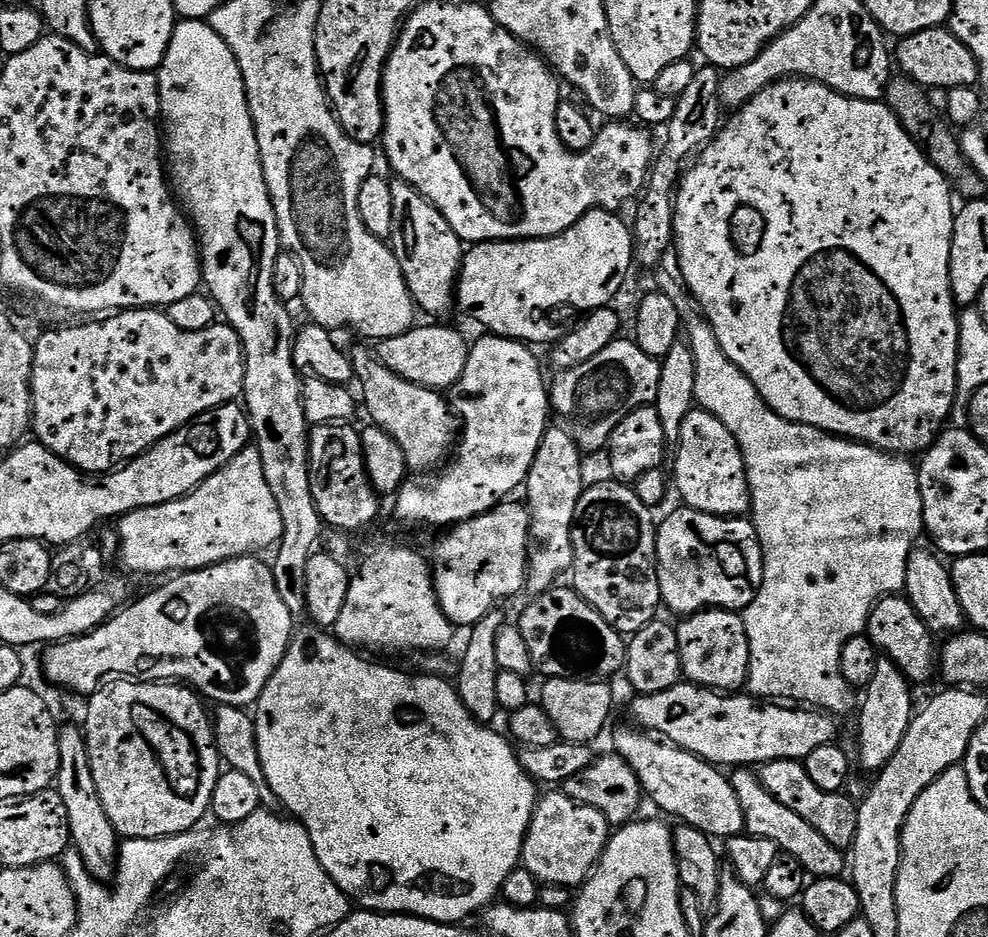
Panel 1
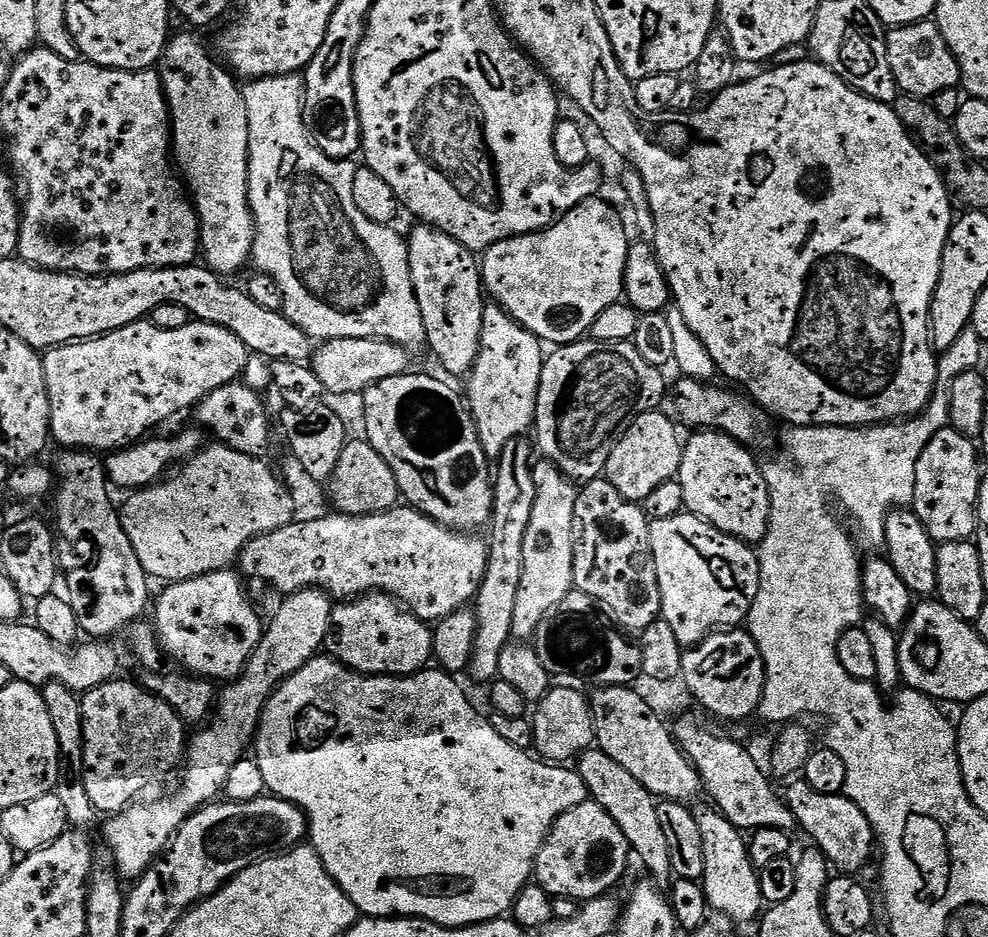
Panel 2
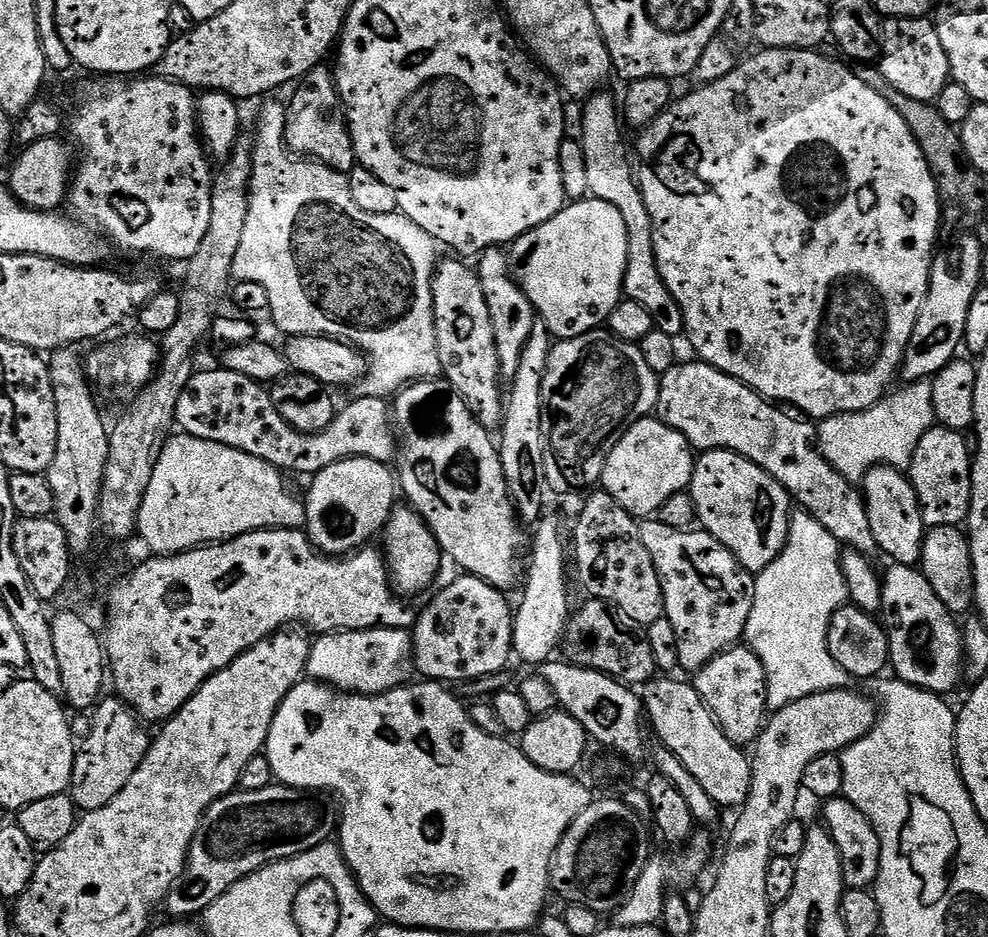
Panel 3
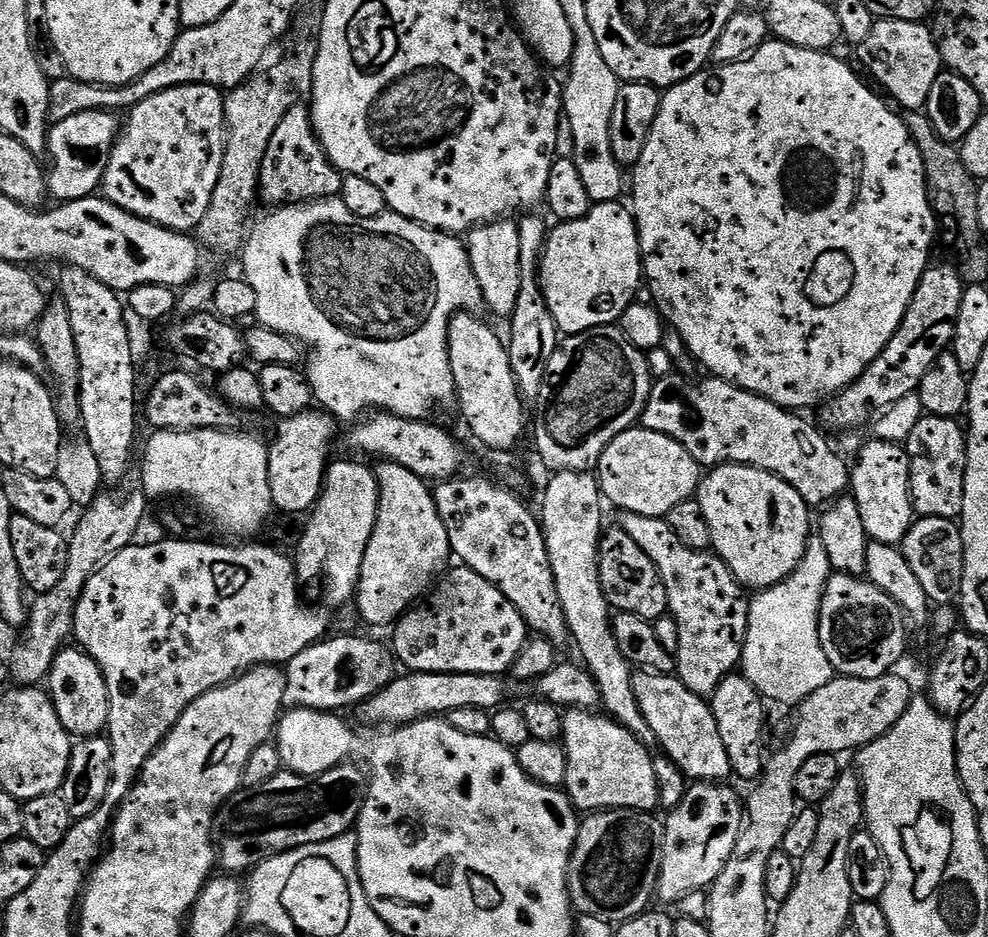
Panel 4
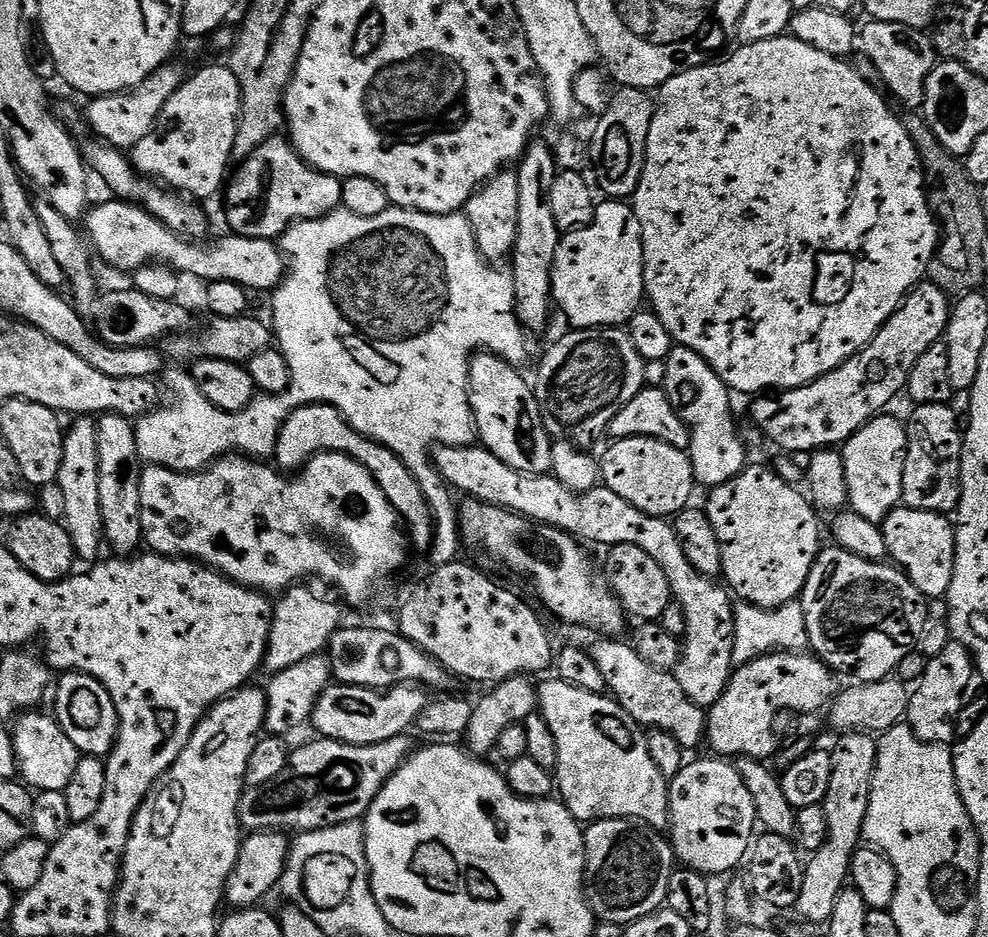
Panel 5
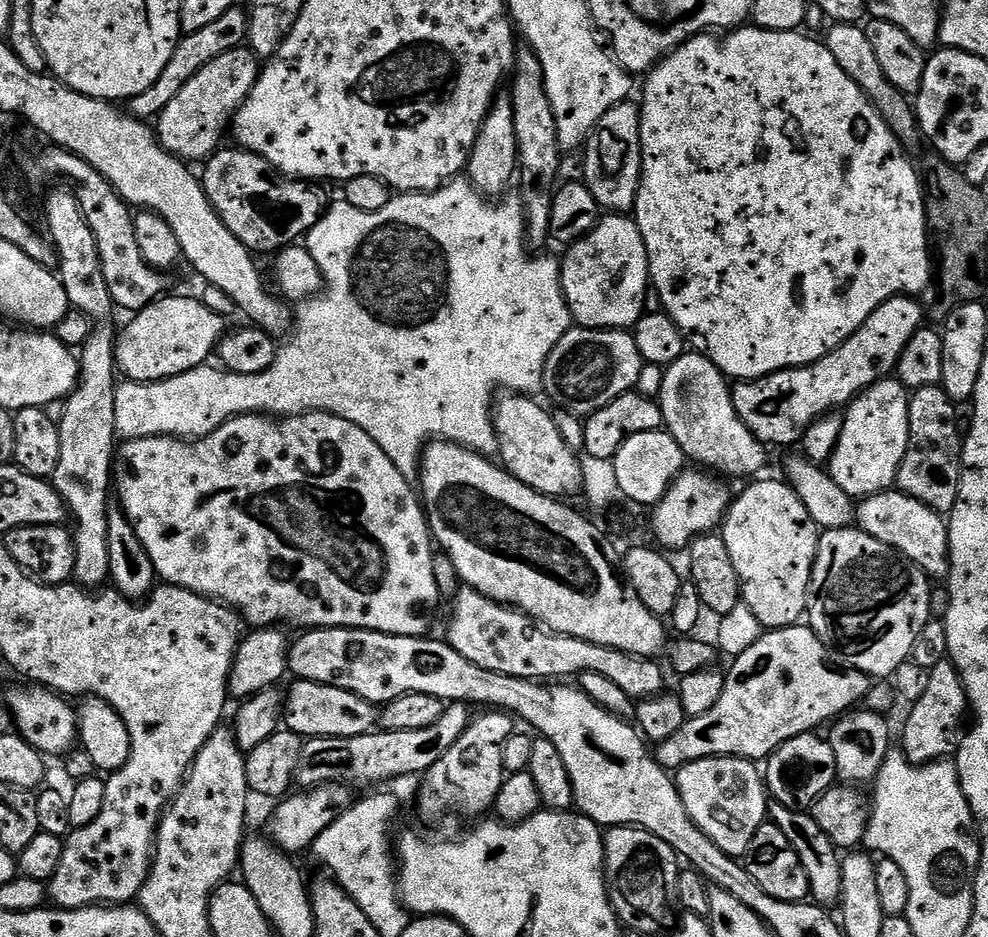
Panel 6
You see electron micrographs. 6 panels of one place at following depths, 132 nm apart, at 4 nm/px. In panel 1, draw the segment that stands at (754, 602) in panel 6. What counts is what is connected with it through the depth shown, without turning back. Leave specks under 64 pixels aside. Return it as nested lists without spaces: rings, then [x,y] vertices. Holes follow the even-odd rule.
[[[693,410],[682,422],[680,431],[680,444],[675,449],[676,455],[676,476],[674,472],[674,488],[680,491],[680,496],[687,507],[705,512],[711,516],[727,516],[729,518],[740,518],[751,509],[752,495],[748,489],[748,475],[744,459],[740,453],[738,442],[726,430],[726,426],[713,412]]]

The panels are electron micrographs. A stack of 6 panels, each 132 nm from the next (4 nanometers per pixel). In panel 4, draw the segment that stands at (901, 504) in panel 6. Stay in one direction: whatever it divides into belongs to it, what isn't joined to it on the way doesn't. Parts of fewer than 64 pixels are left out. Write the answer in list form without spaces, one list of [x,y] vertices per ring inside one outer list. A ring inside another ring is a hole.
[[[929,516],[913,519],[902,551],[906,562],[910,562],[910,570],[914,570],[918,582],[922,582],[922,590],[926,590],[933,605],[957,603],[964,573],[964,543],[956,520]]]

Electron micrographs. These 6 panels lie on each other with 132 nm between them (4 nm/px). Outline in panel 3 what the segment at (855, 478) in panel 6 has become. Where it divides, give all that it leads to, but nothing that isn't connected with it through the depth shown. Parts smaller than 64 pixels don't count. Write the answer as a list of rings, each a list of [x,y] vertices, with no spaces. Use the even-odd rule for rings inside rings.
[[[879,464],[864,475],[862,495],[866,514],[870,518],[870,530],[874,530],[877,549],[881,553],[884,551],[889,556],[889,561],[919,565],[926,529],[912,481],[901,469],[887,468],[885,464]]]

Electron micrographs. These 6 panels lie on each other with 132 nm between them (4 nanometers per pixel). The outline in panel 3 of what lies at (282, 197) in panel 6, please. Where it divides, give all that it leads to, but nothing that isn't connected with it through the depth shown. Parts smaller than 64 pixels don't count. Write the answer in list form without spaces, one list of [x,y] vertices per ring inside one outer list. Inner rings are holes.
[[[328,66],[315,68],[305,74],[295,85],[296,93],[286,104],[284,142],[289,152],[300,158],[315,160],[335,172],[349,173],[357,167],[358,161],[354,142],[350,138],[348,119],[344,113],[344,103],[336,89],[333,69]]]

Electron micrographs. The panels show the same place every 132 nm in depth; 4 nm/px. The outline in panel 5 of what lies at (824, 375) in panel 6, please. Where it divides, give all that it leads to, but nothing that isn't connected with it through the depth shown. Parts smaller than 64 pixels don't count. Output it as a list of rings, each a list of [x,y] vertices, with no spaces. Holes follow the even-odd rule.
[[[921,282],[908,293],[900,308],[880,327],[876,337],[867,344],[861,352],[854,354],[842,366],[830,370],[822,378],[810,382],[801,388],[786,388],[775,394],[760,394],[752,404],[752,420],[764,431],[768,440],[773,440],[788,454],[804,452],[811,454],[822,448],[836,448],[848,443],[850,437],[859,428],[866,426],[873,418],[881,415],[884,408],[896,395],[903,393],[908,387],[910,370],[914,370],[914,362],[930,350],[930,346],[941,343],[942,337],[948,331],[950,315],[950,297],[931,282]]]

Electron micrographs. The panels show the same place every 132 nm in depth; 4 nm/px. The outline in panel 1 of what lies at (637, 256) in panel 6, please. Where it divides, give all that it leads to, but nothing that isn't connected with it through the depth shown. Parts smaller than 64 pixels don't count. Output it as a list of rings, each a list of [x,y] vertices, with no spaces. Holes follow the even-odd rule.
[[[603,208],[587,212],[570,230],[541,240],[490,240],[471,245],[465,251],[464,263],[460,266],[460,279],[456,282],[454,297],[472,320],[477,320],[493,336],[519,340],[529,346],[536,344],[555,345],[566,324],[556,320],[552,324],[555,308],[577,308],[580,314],[607,308],[620,292],[628,271],[634,268],[634,232],[619,220],[617,213]]]

